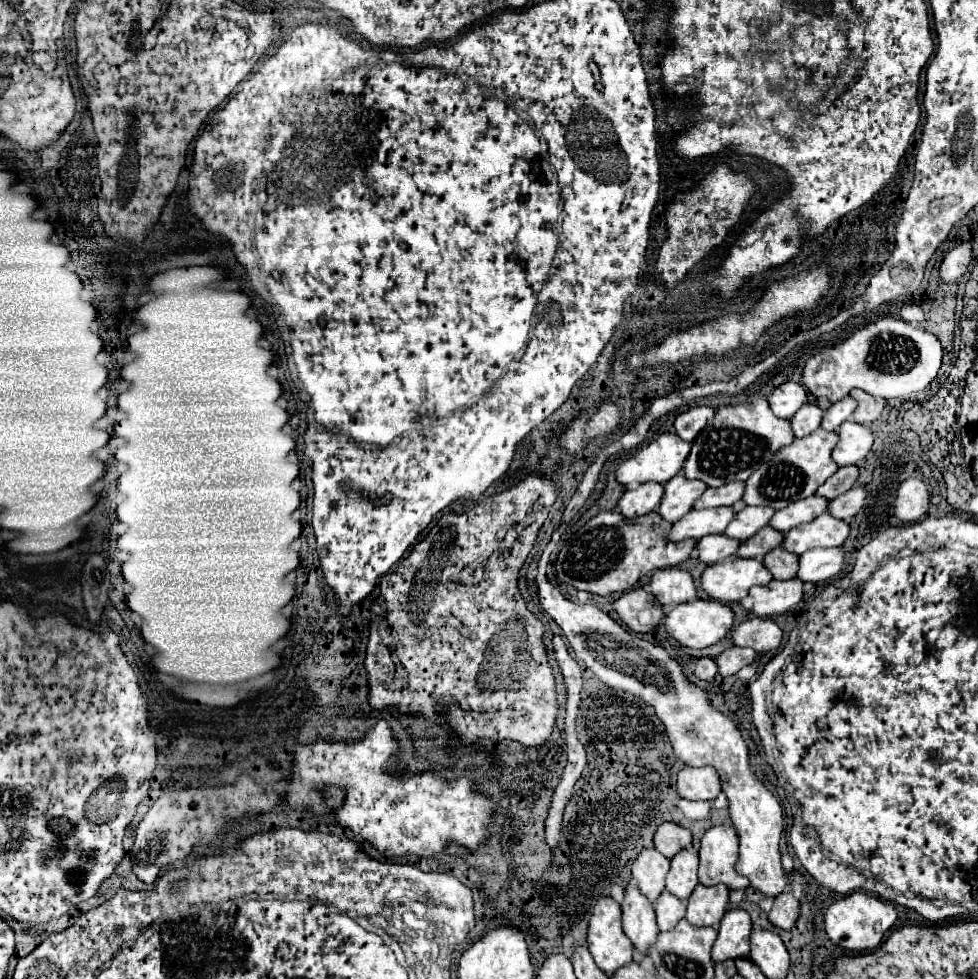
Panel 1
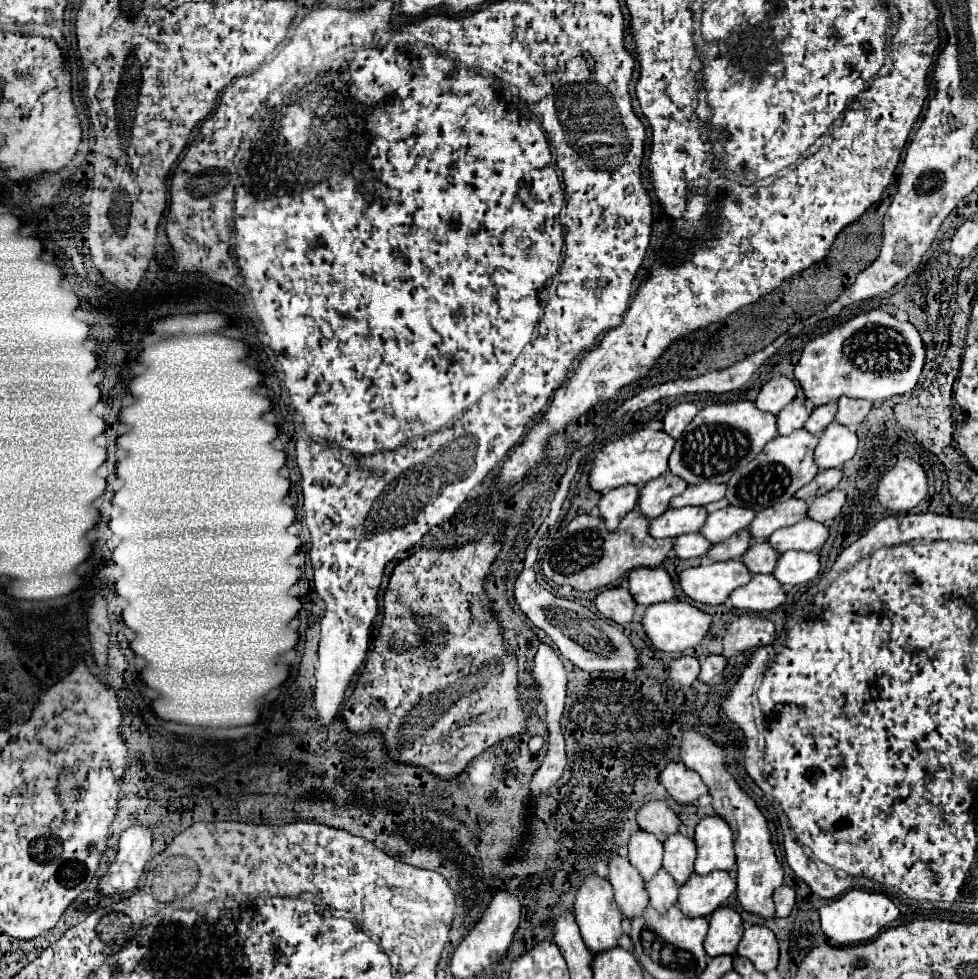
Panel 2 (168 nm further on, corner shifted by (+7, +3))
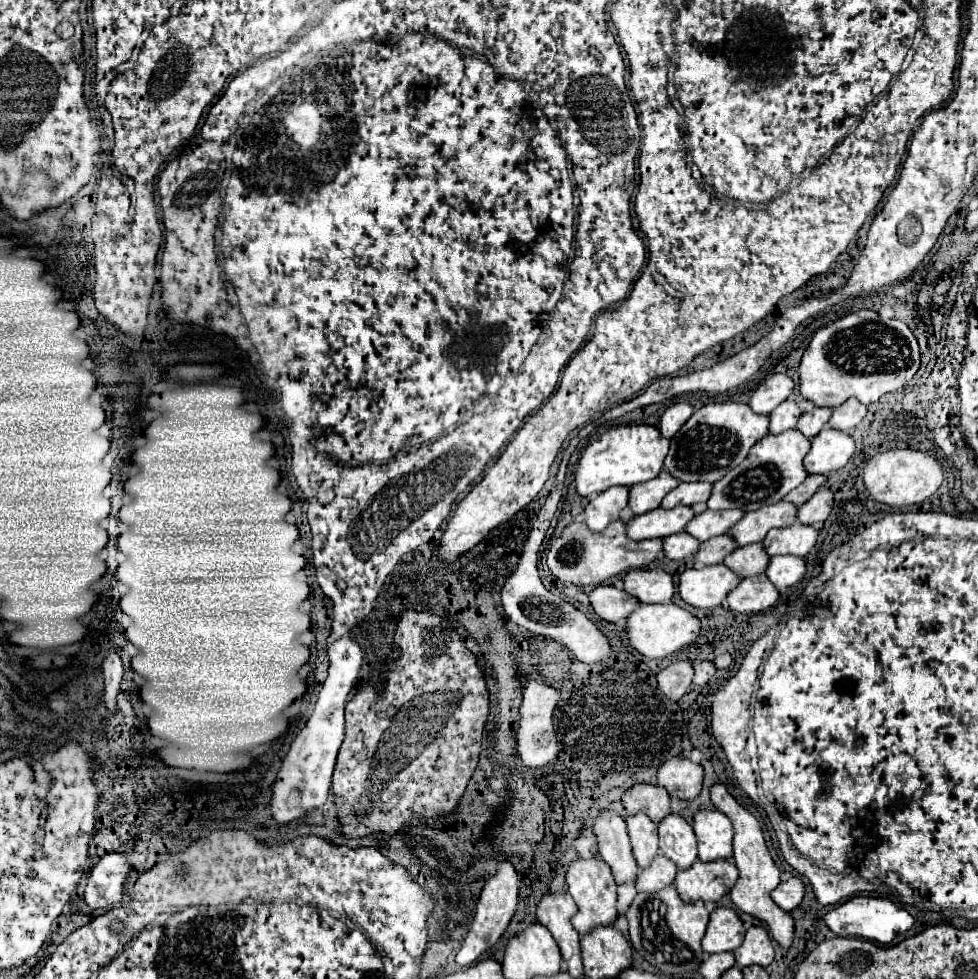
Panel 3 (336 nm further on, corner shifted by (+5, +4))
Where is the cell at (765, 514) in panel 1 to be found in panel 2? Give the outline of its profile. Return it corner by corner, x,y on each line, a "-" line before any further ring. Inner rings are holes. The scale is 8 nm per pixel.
726,506
722,510
716,510
712,514
708,514
708,522
704,522
704,526
700,528
700,534
716,544
726,540
728,536
744,530
750,526
754,518
754,512
748,508
736,508
736,506

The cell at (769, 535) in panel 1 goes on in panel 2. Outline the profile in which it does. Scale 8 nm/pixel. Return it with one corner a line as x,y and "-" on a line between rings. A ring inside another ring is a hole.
740,530
740,534
732,534
732,538
726,538
724,542
712,544
712,548
708,550
708,558
714,562
720,560
740,560
742,554
748,550
750,546
750,534
748,530

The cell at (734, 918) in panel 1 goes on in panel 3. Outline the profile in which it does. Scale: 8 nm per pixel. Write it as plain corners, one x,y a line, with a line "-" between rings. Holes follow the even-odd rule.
718,907
710,913
710,923
702,939
702,949
706,953
734,951
744,941
744,925
734,909

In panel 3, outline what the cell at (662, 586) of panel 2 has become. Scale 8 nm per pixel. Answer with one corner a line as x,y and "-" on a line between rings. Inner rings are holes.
632,569
624,577
624,589
640,603
668,603
674,595
672,577
662,569

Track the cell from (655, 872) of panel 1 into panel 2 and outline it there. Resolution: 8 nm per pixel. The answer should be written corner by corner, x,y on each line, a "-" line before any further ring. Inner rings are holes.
638,830
628,840
628,858
648,882
662,866
662,842
656,836

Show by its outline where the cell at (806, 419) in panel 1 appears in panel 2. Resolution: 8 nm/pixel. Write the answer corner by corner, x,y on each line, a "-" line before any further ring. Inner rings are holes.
798,400
790,402
788,406
784,406
784,410
780,410
780,414
776,416
776,424
778,424
778,434
780,436
786,436
786,434
792,434
794,430
802,428
804,422
808,420
810,412
806,410
806,406

